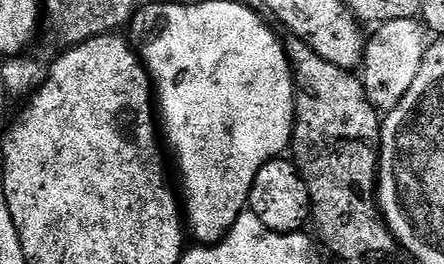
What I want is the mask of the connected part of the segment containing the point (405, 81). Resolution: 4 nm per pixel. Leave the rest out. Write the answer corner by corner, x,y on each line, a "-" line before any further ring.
417,18
413,19
394,19
393,22
387,22
385,24
378,25
372,32
374,32
373,36
371,35
366,39
364,43
364,55
363,55
363,62
361,65
361,79
363,82
363,88
366,90
366,98
367,101
376,108
376,111
380,113
386,114
388,112
392,112
401,102
401,98
408,93
410,86
413,86
413,81
417,78
417,73
420,70
421,62
423,61
424,54
427,49
427,41
425,42
425,38
427,38
427,31
422,21

